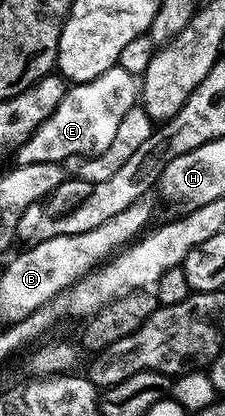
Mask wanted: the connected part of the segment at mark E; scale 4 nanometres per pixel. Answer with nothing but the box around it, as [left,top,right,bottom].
[18,67,140,165]

